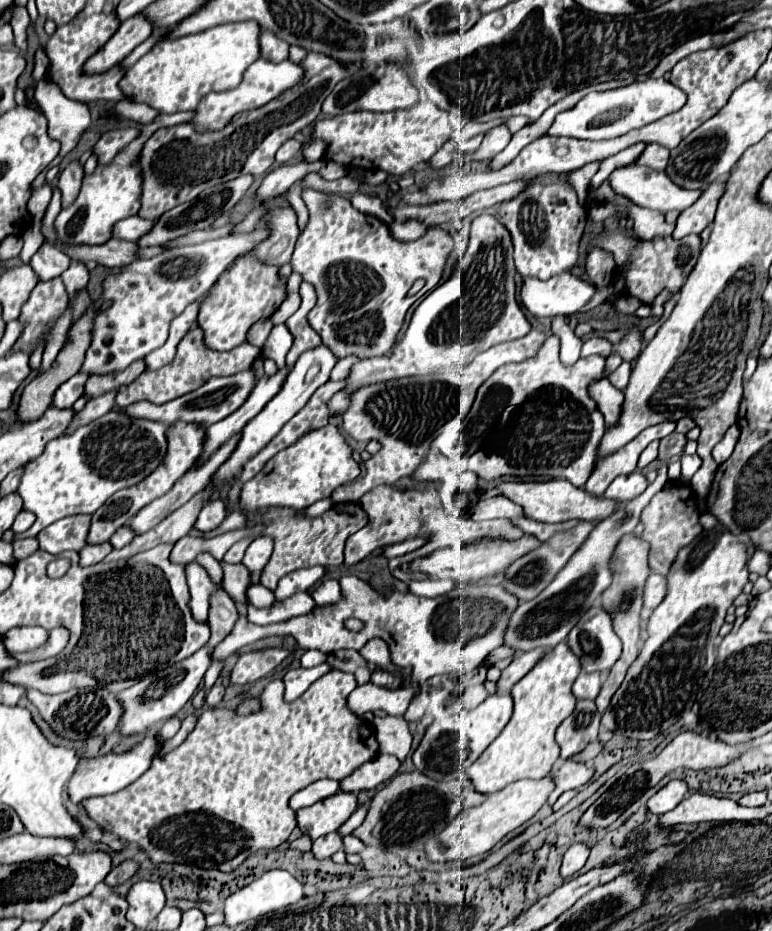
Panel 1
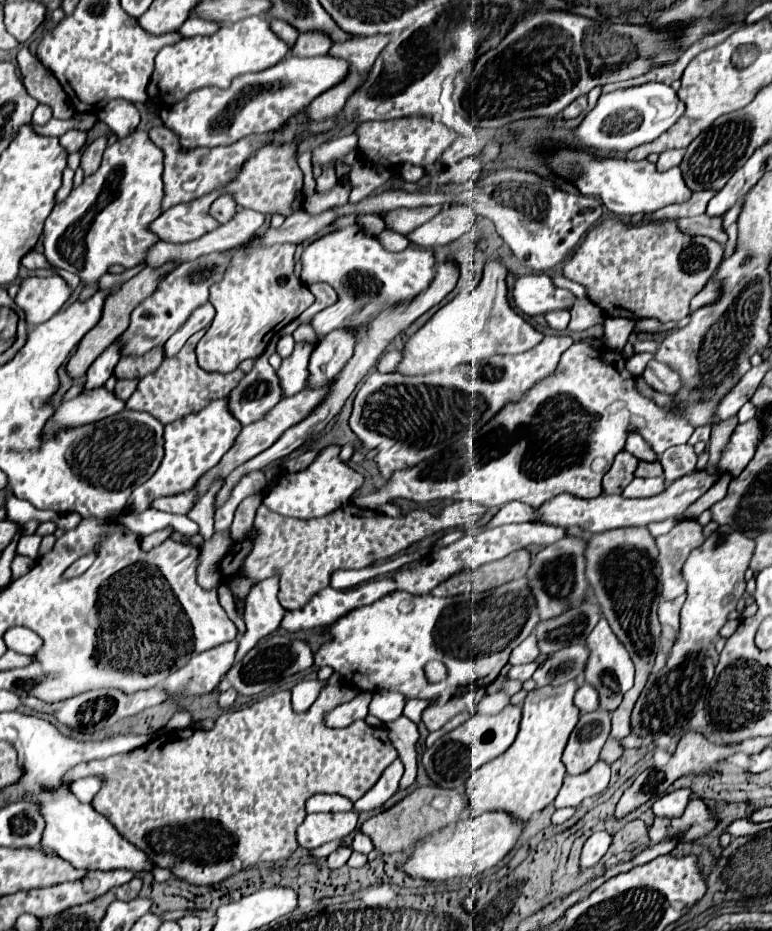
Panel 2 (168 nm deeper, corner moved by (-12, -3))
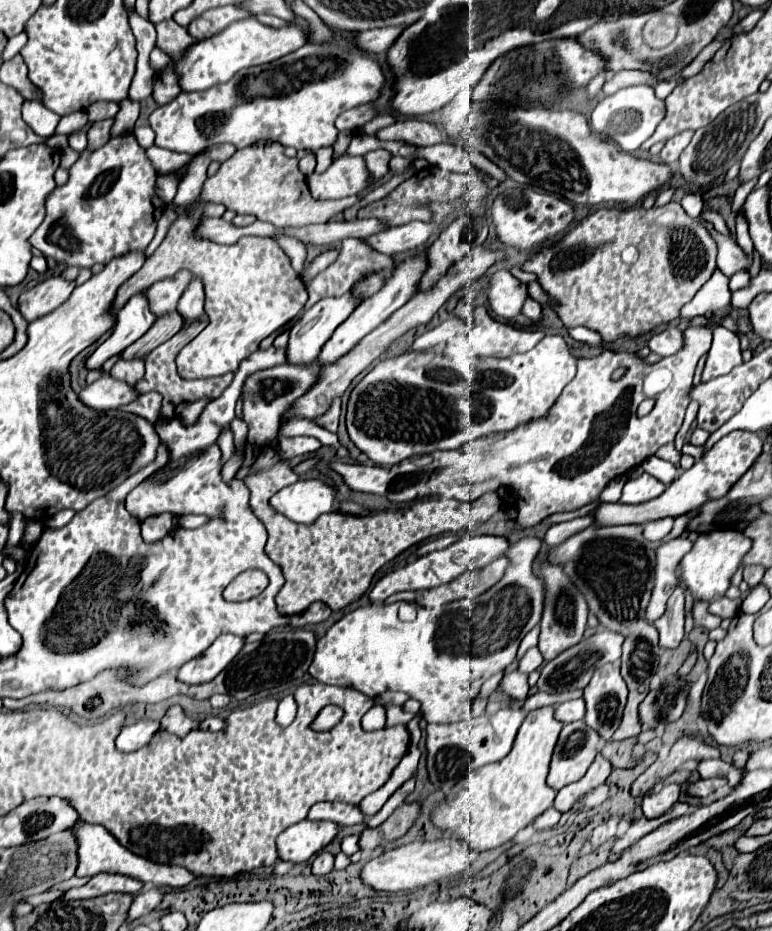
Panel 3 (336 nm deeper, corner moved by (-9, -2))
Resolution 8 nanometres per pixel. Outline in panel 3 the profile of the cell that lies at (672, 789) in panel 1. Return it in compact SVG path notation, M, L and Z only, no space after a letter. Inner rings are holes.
M665 785L665 787L663 787L661 791L657 791L657 793L647 793L647 795L643 797L643 805L641 805L645 817L653 819L653 817L659 817L659 815L667 813L667 811L677 803L679 793L681 793L679 785Z

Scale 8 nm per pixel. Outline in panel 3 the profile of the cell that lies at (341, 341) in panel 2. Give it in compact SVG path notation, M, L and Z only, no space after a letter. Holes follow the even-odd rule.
M415 255L415 257L405 259L403 263L399 263L399 265L393 269L393 273L391 273L391 277L387 279L387 283L385 283L375 295L371 295L367 301L361 301L361 305L335 329L335 333L331 335L331 339L323 345L317 363L319 363L321 367L323 367L323 365L329 365L329 363L335 363L339 357L347 355L367 333L371 333L377 325L381 325L393 311L397 311L399 307L403 307L403 305L415 295L417 283L419 283L425 267L427 267L427 261L425 261L423 255Z

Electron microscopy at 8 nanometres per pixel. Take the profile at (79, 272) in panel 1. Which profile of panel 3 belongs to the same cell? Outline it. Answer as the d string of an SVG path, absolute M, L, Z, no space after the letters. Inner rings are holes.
M133 133L111 137L97 151L83 151L77 163L69 169L69 181L57 187L47 197L47 215L37 231L29 237L29 243L53 261L63 261L67 267L93 267L95 263L107 263L125 253L145 251L155 237L155 227L165 211L163 199L155 191L157 171L149 161L145 149L137 143Z

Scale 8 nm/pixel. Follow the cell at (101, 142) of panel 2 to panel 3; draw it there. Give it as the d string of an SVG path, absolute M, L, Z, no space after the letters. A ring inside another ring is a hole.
M105 119L105 121L97 121L89 127L87 131L87 149L99 149L99 145L105 145L109 141L109 131L111 131L111 125L113 125L113 119Z

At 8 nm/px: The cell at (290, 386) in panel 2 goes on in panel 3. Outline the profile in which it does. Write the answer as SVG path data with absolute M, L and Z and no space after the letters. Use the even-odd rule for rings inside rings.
M345 293L339 299L321 299L305 311L301 321L289 331L287 363L311 365L337 325L343 323L357 305L359 301L353 299L351 293Z

